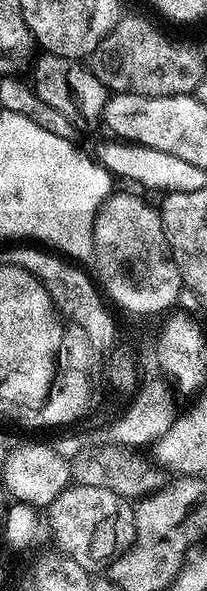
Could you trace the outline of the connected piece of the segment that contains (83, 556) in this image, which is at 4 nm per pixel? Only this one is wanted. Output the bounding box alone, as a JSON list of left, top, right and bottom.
[46,484,136,571]

